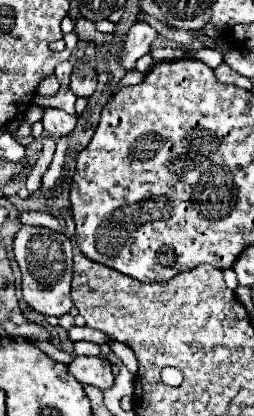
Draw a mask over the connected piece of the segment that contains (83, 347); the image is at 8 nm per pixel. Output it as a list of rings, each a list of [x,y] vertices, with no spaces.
[[[77,342],[77,344],[75,344],[76,355],[99,356],[100,353],[100,346],[95,346],[95,344],[91,344],[91,342]]]

